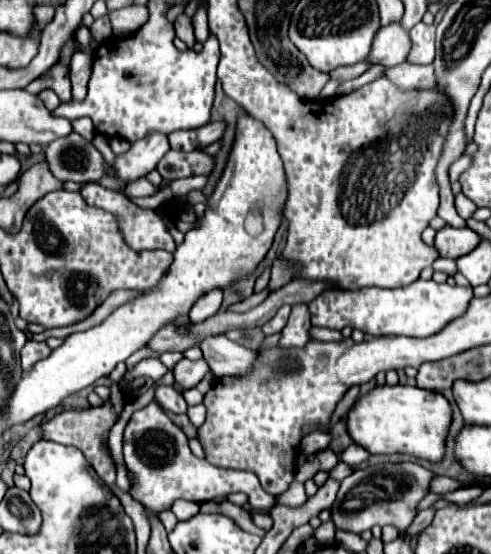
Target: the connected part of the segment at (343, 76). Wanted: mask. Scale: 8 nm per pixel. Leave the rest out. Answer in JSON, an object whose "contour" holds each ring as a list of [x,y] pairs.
{"contour":[[[361,62],[361,64],[351,64],[351,66],[345,66],[345,68],[335,68],[335,72],[329,74],[329,76],[331,76],[331,80],[341,80],[341,82],[345,82],[345,80],[351,80],[351,78],[361,76],[367,68],[369,68],[369,64],[365,64],[365,62]]]}

